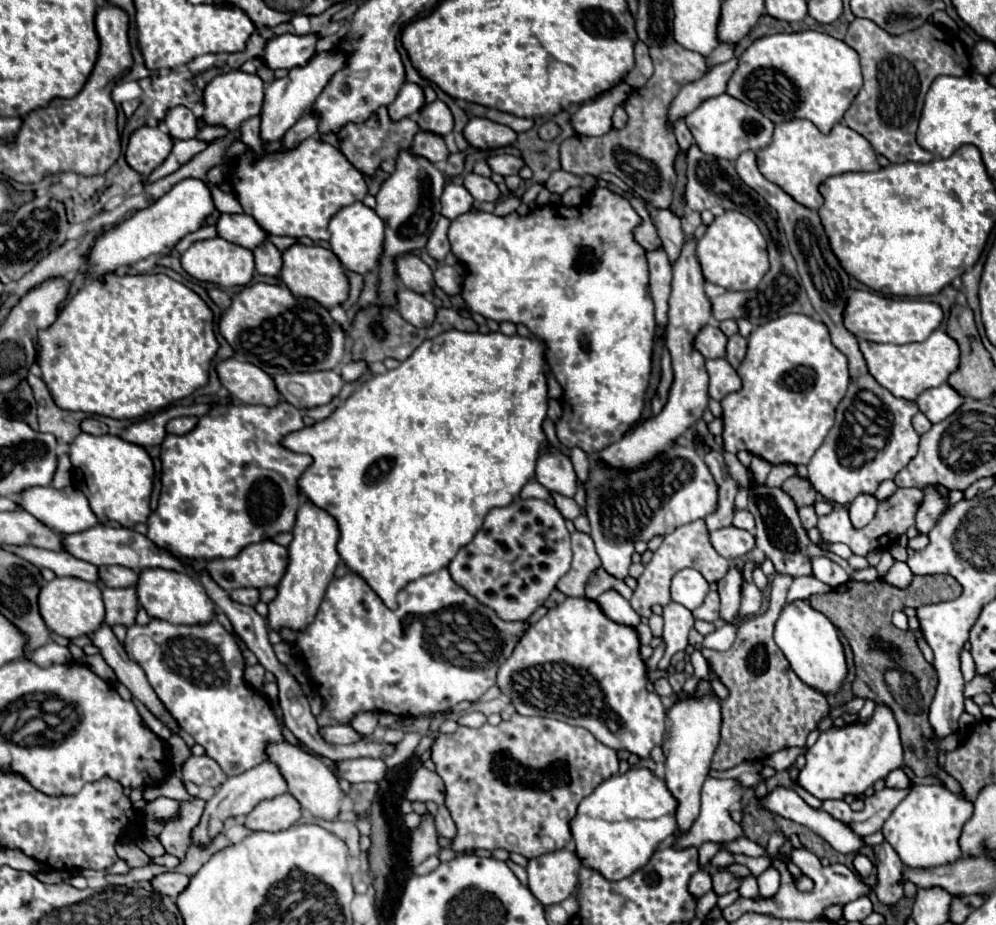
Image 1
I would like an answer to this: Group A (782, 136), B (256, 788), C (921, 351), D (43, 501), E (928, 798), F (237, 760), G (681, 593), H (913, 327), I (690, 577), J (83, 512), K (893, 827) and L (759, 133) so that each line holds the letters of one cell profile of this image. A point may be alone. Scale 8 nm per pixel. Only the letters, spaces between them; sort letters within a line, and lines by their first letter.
A
B
C
D J
E K
F
G I
H
L

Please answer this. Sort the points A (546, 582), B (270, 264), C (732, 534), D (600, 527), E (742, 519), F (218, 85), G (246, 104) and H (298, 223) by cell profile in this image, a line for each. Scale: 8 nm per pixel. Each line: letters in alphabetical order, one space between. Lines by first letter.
A
B
C
D
E
F G
H

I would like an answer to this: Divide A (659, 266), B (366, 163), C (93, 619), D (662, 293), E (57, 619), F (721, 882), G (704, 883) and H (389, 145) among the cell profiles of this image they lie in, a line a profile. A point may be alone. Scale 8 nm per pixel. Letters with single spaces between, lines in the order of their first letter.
A D
B H
C E
F
G

